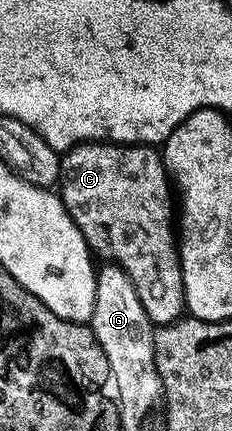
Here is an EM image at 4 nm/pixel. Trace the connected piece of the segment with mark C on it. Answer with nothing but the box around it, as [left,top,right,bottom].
[57,142,185,326]

